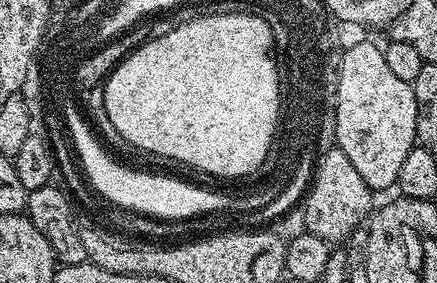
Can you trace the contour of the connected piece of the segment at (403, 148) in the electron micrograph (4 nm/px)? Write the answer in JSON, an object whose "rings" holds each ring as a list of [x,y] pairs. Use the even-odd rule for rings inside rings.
{"rings":[[[365,42],[360,45],[355,45],[352,48],[345,50],[342,58],[341,68],[338,70],[338,86],[336,100],[336,141],[335,147],[342,150],[342,154],[346,154],[346,158],[350,158],[350,162],[354,162],[354,167],[358,170],[358,174],[362,174],[362,178],[374,190],[380,188],[392,188],[398,178],[398,170],[402,170],[402,162],[406,158],[406,154],[410,154],[410,150],[416,144],[416,95],[411,84],[402,82],[402,78],[398,78],[391,72],[390,66],[386,63],[384,57],[384,48],[381,45]]]}

